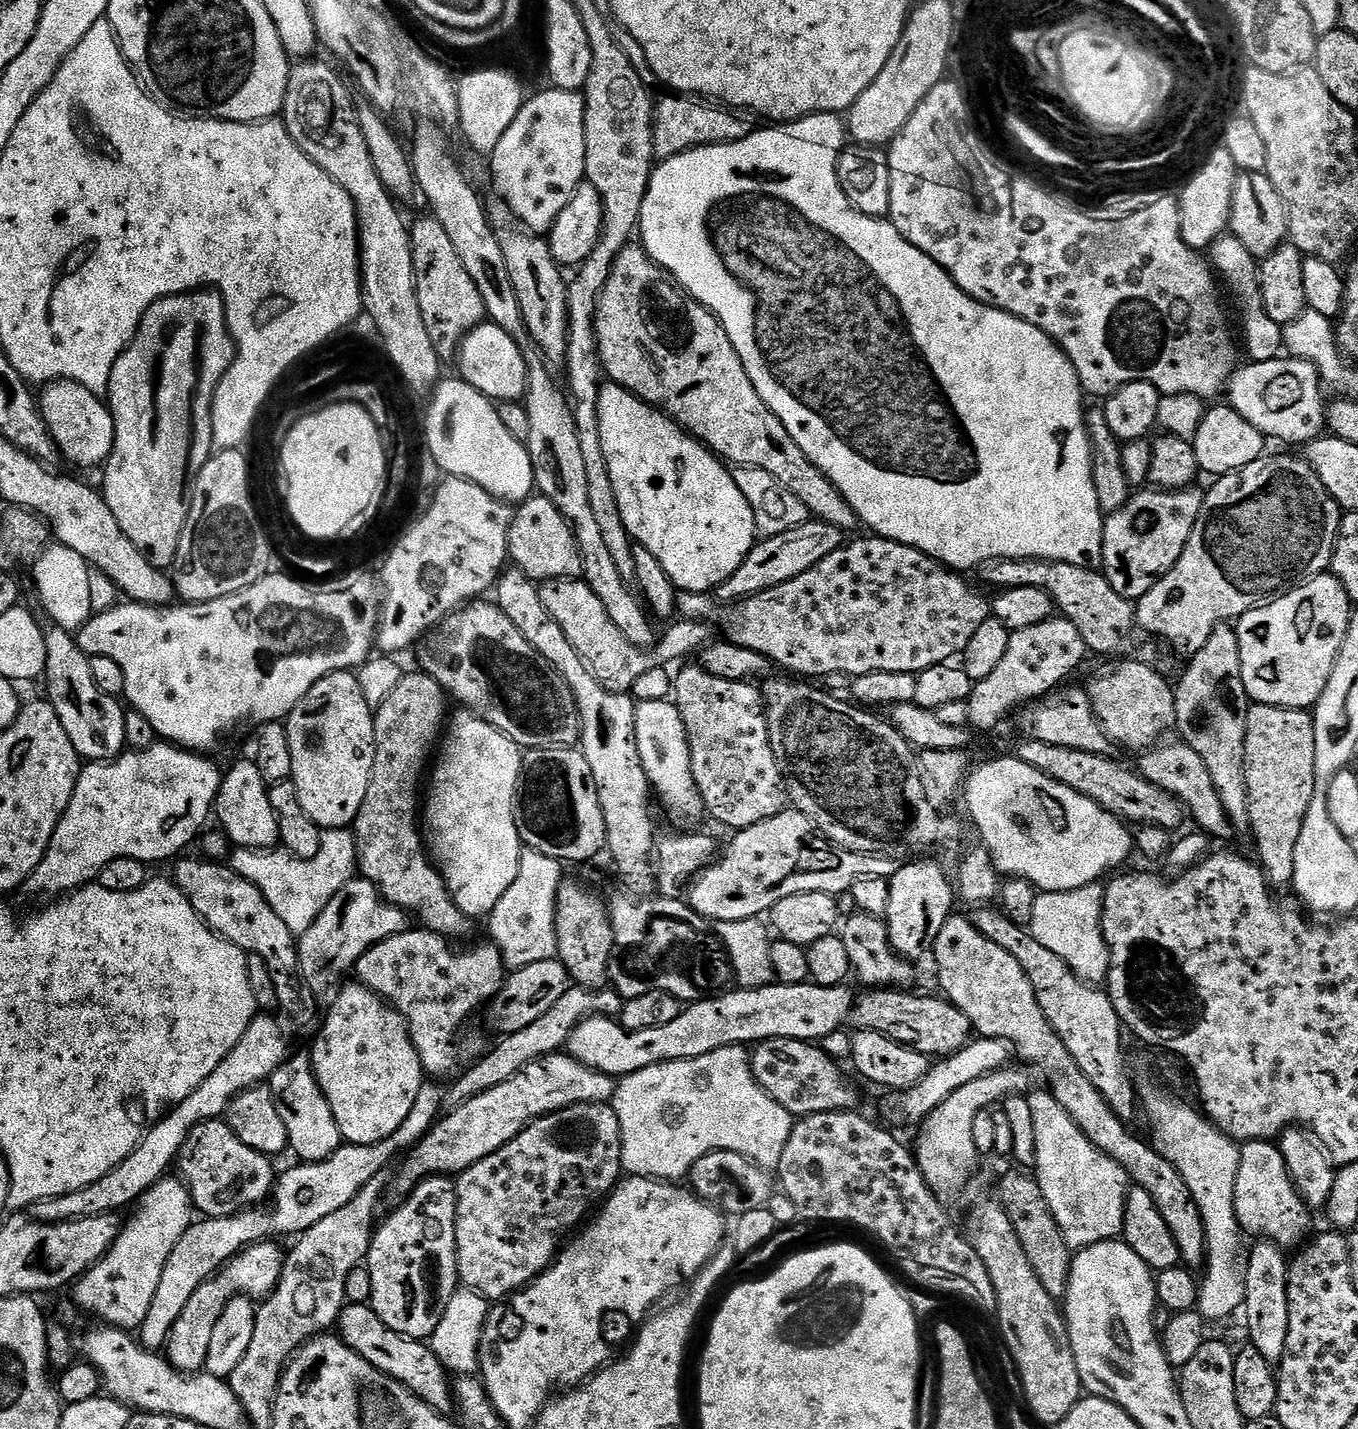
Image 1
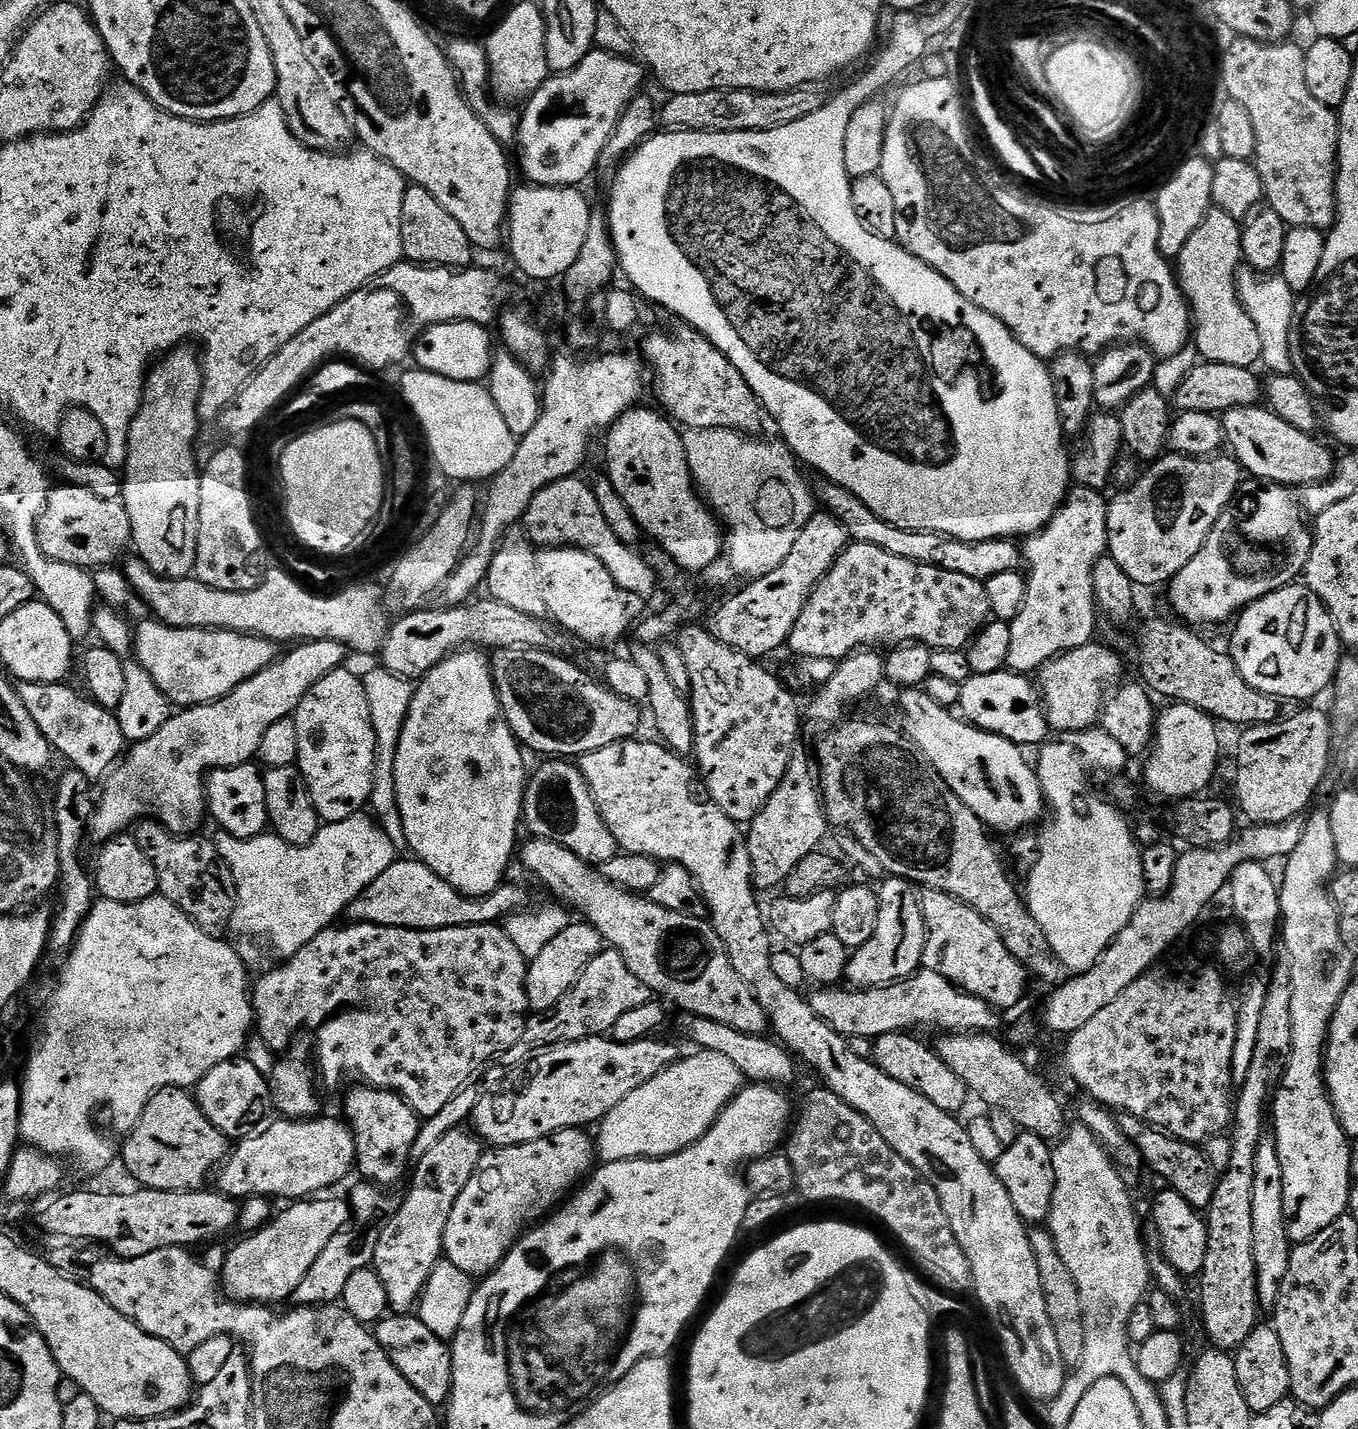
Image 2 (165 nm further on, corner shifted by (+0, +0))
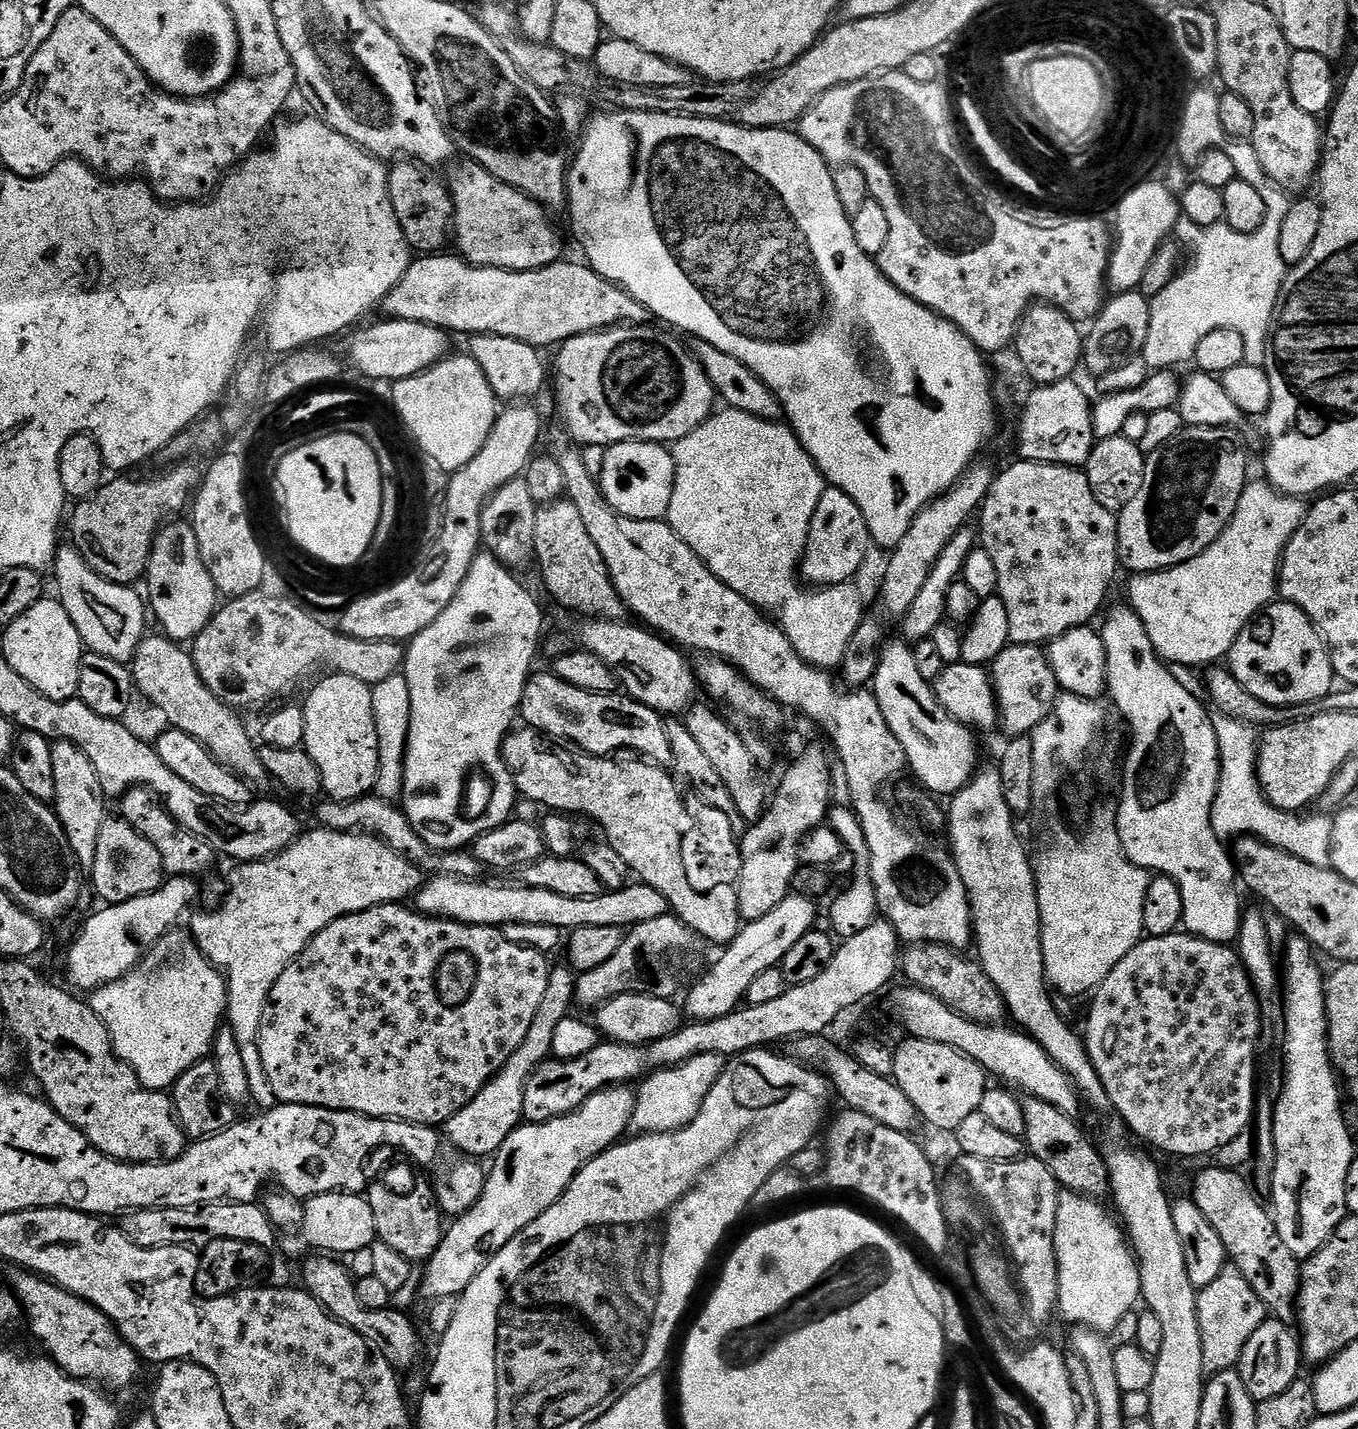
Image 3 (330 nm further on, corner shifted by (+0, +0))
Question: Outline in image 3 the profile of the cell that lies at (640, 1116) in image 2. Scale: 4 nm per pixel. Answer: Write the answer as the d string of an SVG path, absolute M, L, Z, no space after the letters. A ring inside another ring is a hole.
M698 1054L690 1062L682 1062L677 1068L661 1068L643 1077L636 1092L636 1105L632 1115L631 1131L636 1134L676 1132L685 1128L702 1110L706 1094L718 1082L726 1067L725 1057L718 1054Z

